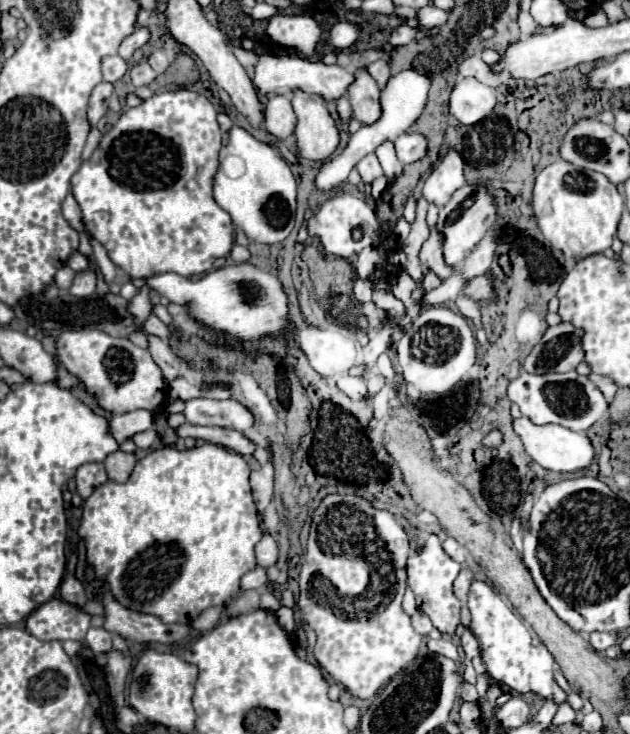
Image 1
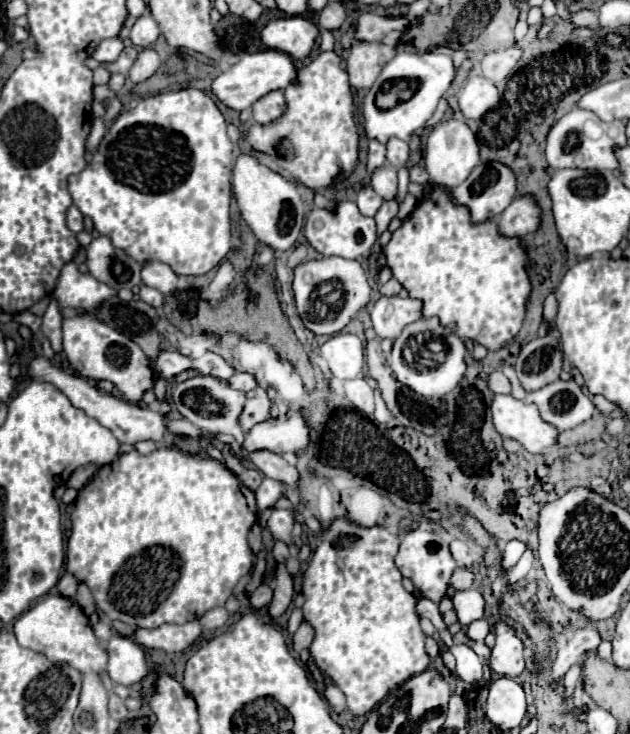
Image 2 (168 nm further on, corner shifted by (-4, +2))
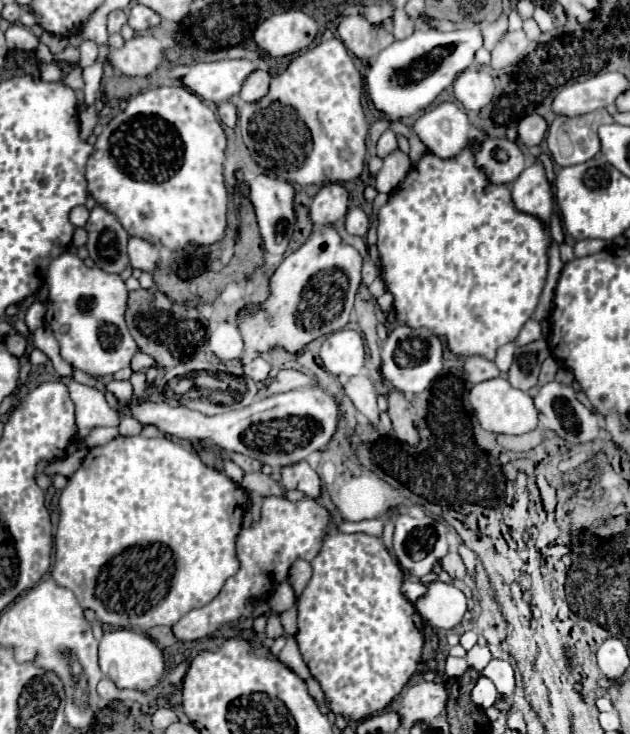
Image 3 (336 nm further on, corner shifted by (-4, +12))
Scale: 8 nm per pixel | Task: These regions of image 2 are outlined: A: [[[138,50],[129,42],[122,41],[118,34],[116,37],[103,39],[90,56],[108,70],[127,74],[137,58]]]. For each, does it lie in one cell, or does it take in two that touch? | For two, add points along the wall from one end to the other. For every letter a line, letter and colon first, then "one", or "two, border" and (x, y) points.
A: two, border (126, 43), (118, 56), (105, 65)

